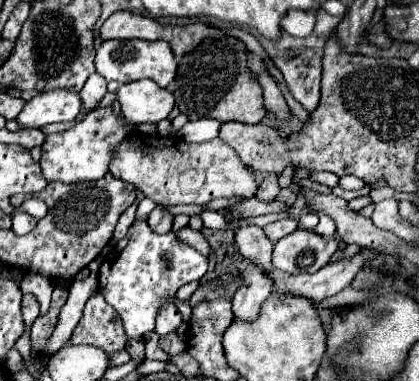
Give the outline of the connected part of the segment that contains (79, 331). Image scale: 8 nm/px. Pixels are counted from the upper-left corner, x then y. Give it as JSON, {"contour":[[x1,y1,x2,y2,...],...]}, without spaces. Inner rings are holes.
{"contour":[[101,293,89,297,83,309,83,317,71,335,71,343,95,345,103,349,111,359,115,352,125,349,127,341,117,311,107,305]]}

